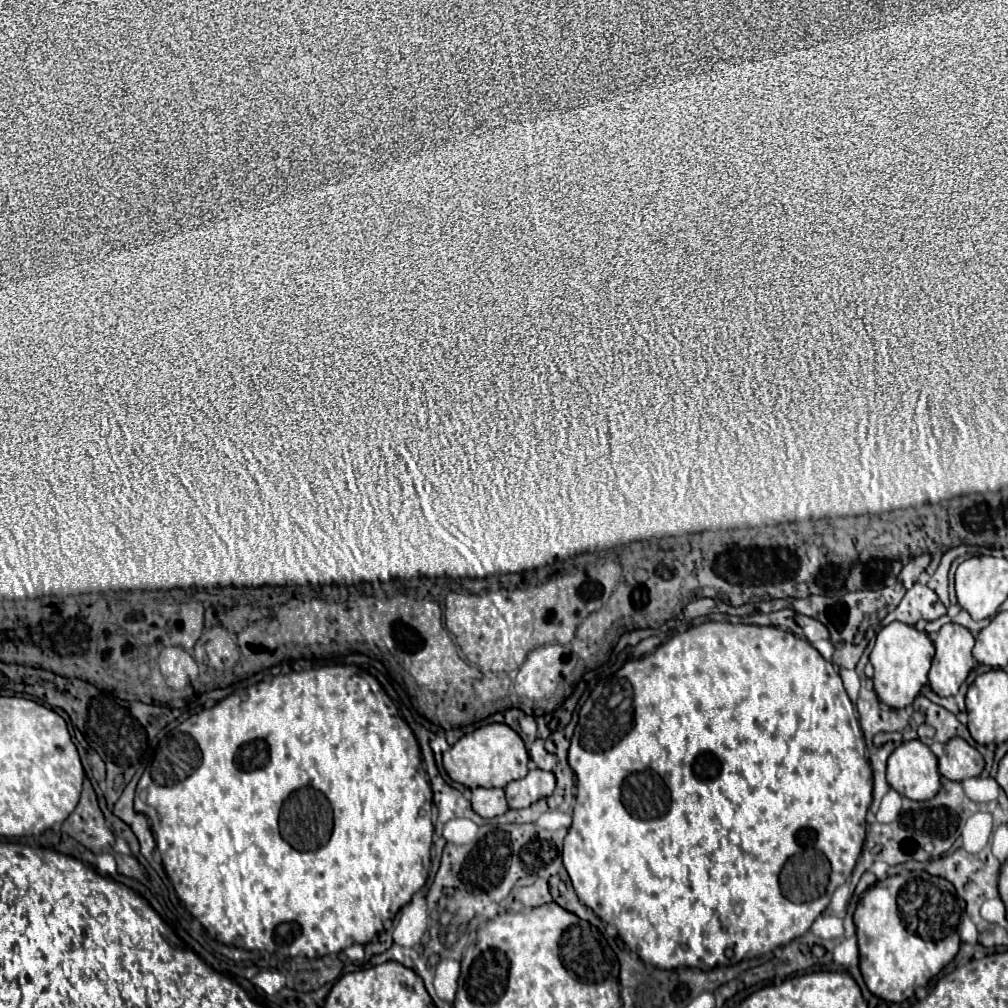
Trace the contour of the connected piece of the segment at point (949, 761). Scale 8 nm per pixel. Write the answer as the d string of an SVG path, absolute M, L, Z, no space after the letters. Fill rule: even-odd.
M952 738L944 746L944 754L940 756L938 766L944 778L960 782L978 776L984 769L984 758L964 738Z

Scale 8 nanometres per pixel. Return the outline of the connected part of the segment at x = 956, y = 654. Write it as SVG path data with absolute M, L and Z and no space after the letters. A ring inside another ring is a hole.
M946 624L938 630L934 646L936 656L932 660L928 682L938 696L954 696L974 668L974 636L960 624Z

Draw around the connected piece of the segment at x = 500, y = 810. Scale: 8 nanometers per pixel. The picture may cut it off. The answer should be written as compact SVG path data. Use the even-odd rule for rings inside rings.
M474 788L472 790L472 808L482 818L494 818L504 814L510 806L506 802L506 792L502 788Z

